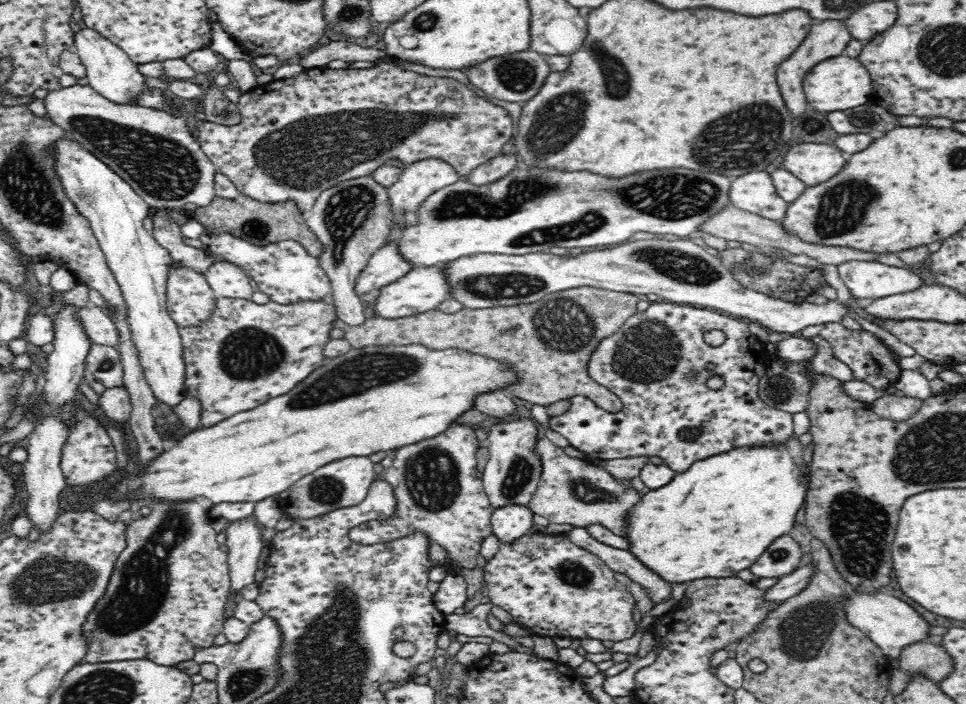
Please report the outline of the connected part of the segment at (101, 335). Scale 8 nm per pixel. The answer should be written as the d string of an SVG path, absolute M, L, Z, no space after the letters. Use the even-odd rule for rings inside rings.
M88 305L74 310L88 340L96 344L116 347L118 343L118 331L112 319L106 315L103 309L95 305Z

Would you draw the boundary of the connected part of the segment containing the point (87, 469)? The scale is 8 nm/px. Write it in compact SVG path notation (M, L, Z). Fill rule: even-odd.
M84 413L81 421L71 428L68 440L64 443L61 456L61 471L67 484L92 486L90 482L98 482L112 474L116 468L116 450L108 432L94 417Z

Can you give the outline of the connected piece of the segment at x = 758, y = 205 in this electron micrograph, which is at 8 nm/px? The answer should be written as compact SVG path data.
M765 171L751 172L735 178L731 182L730 203L746 212L778 221L786 214L786 203Z

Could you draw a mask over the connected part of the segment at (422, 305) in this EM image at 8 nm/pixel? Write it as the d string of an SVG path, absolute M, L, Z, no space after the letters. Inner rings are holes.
M440 266L414 268L410 274L383 286L375 293L375 300L370 305L370 314L394 320L437 309L444 300L450 299L448 283L444 276L443 268Z

